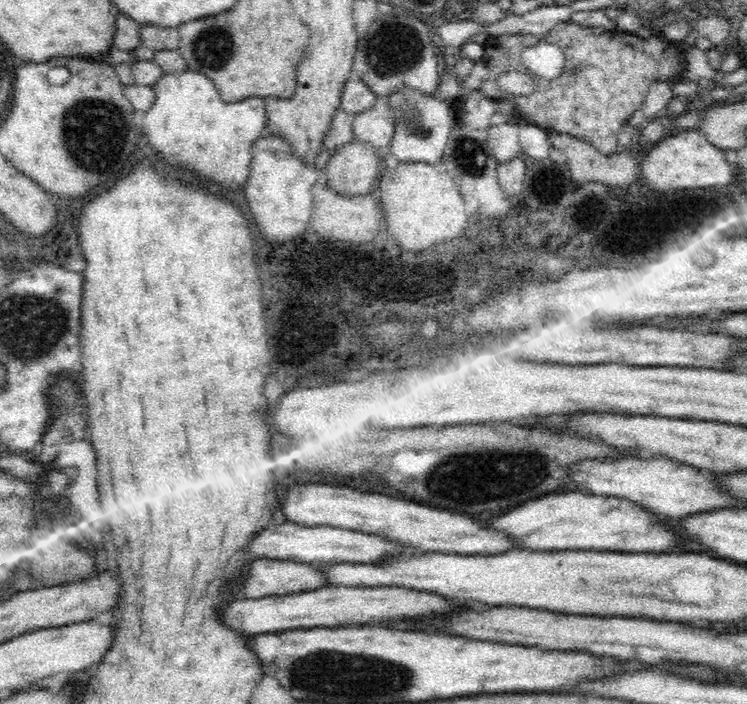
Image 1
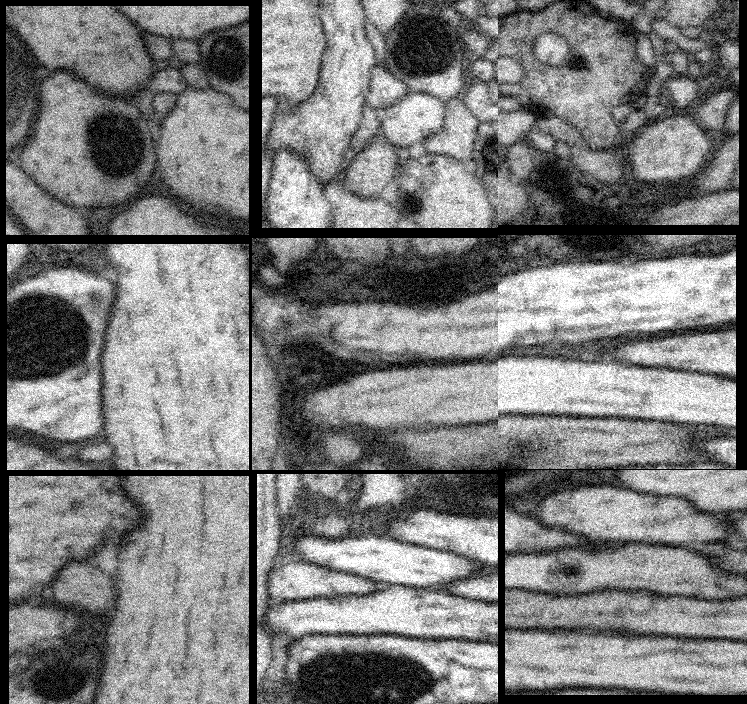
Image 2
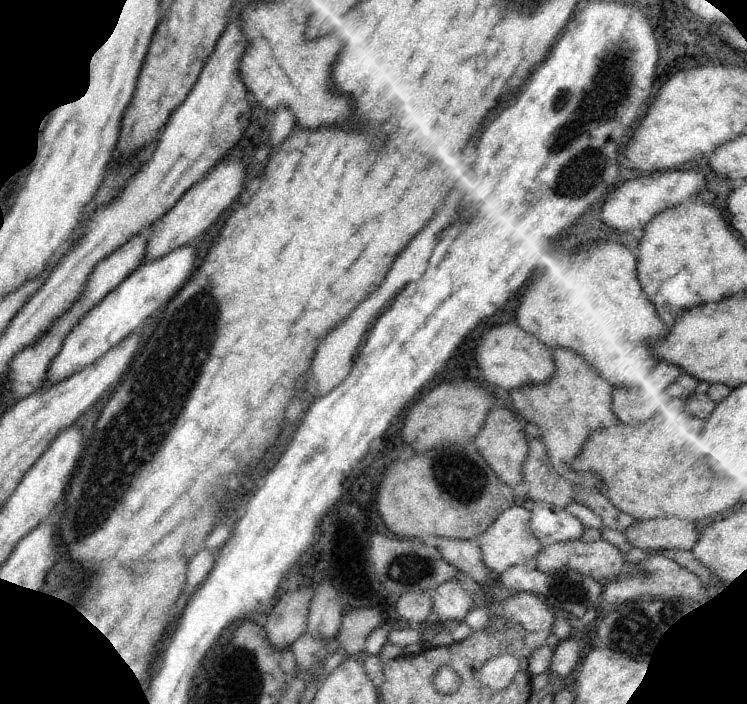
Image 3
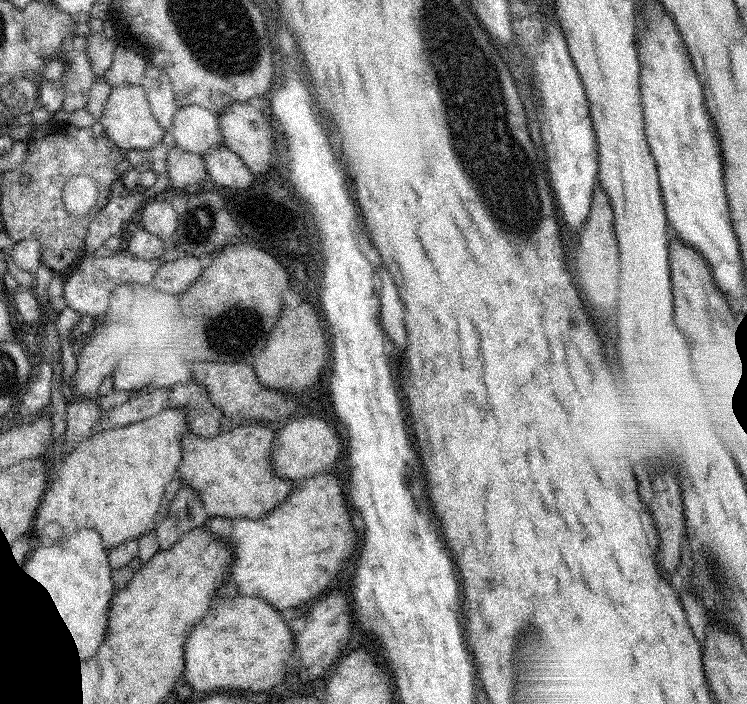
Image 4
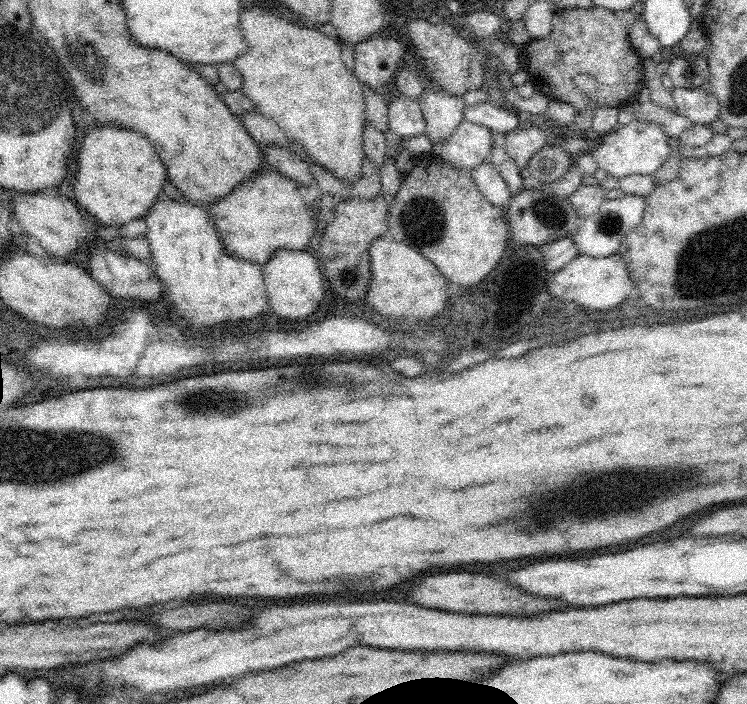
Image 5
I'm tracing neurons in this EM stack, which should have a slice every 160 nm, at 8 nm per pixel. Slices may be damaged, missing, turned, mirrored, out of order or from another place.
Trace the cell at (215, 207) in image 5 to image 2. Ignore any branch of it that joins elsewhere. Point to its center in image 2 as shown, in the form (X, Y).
(320, 129)

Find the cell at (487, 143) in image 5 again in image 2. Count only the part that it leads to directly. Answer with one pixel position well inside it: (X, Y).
(419, 115)

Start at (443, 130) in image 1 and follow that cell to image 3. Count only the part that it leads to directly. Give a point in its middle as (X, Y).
(465, 555)

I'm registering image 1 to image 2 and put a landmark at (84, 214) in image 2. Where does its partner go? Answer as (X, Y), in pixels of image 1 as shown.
(73, 210)

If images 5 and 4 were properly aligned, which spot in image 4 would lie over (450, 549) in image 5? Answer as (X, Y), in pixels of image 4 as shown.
(554, 242)

